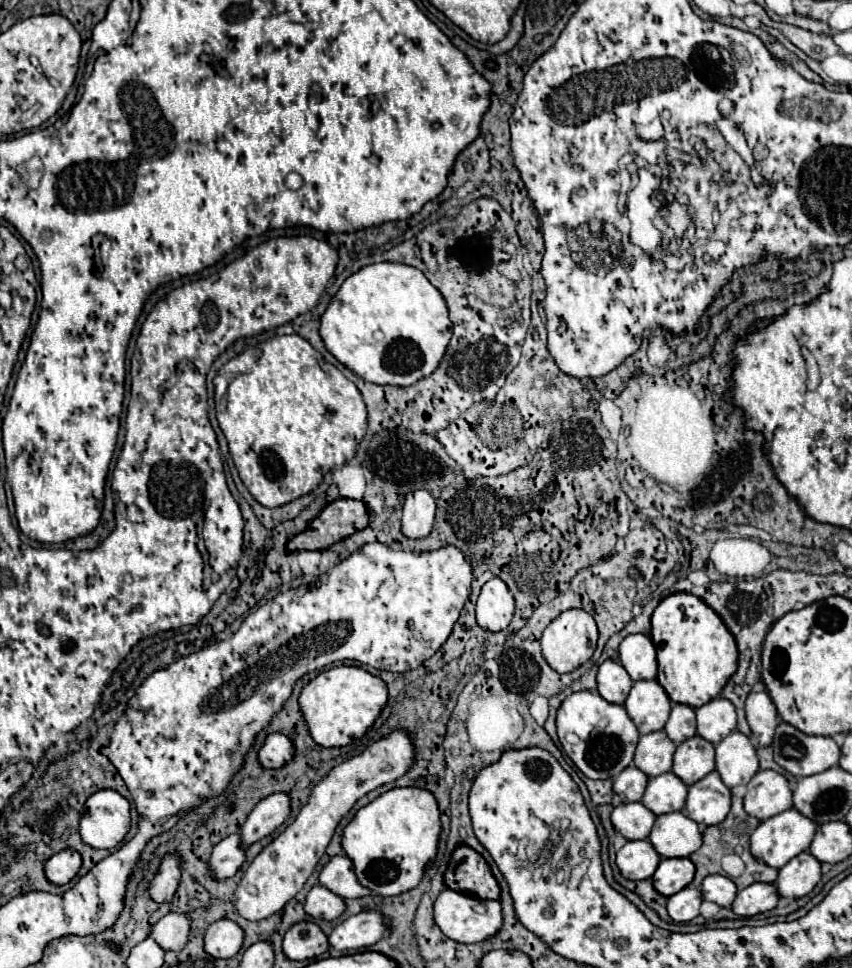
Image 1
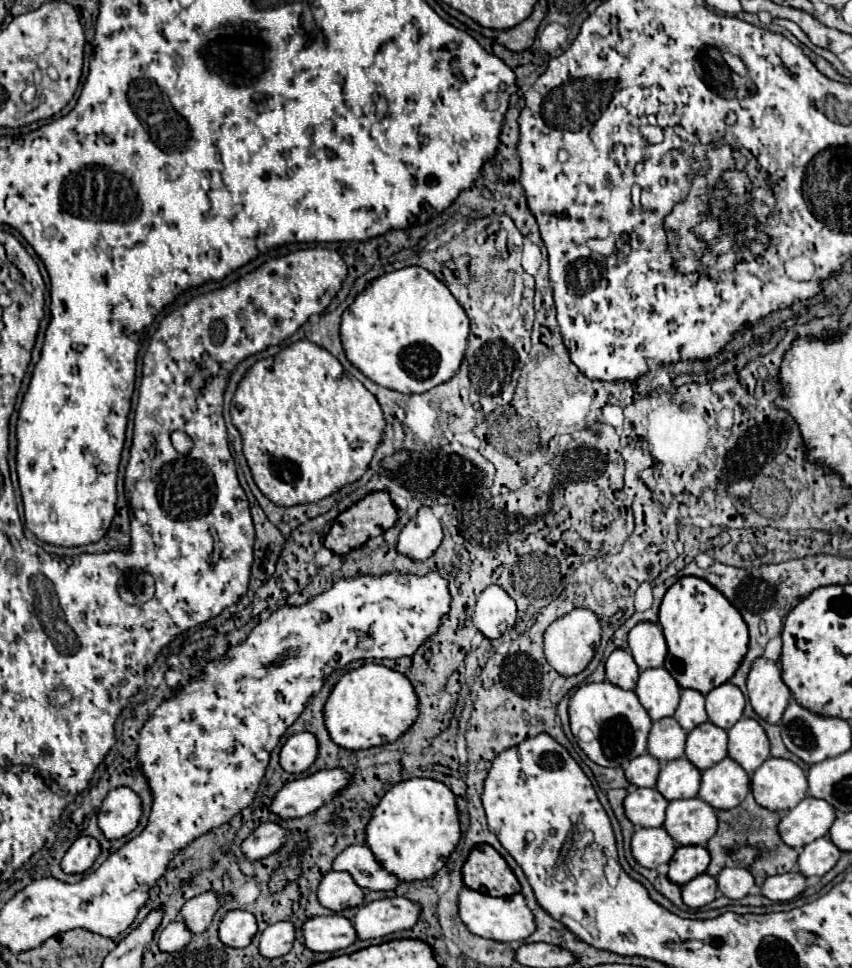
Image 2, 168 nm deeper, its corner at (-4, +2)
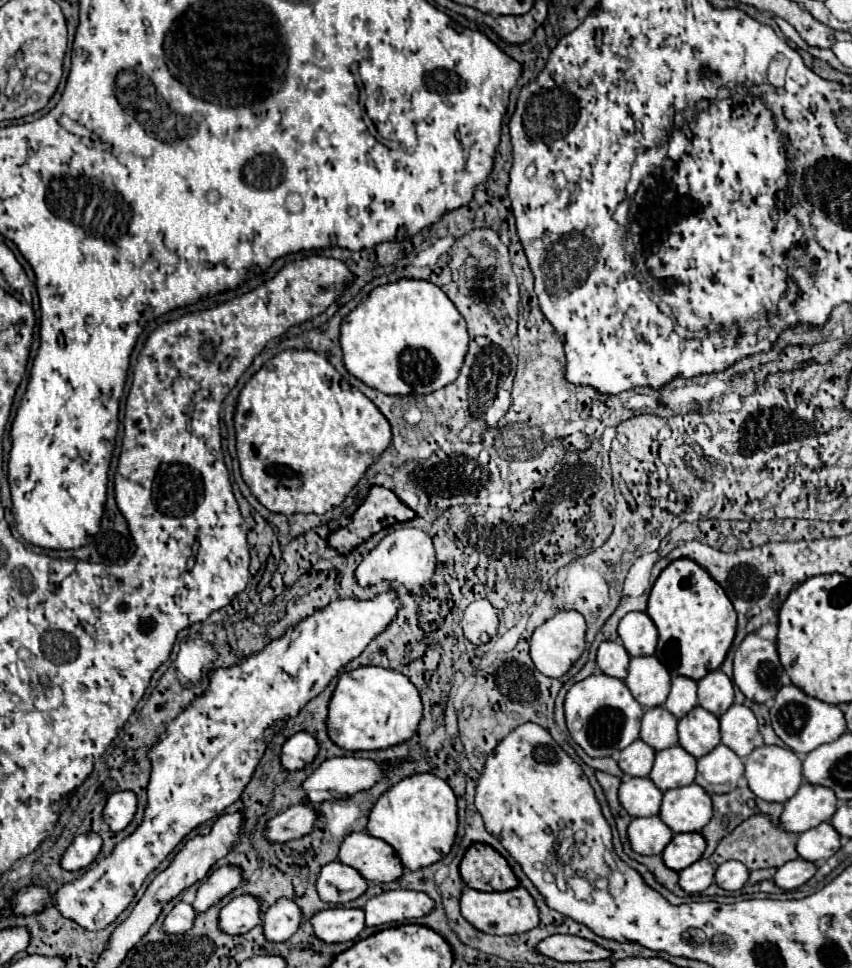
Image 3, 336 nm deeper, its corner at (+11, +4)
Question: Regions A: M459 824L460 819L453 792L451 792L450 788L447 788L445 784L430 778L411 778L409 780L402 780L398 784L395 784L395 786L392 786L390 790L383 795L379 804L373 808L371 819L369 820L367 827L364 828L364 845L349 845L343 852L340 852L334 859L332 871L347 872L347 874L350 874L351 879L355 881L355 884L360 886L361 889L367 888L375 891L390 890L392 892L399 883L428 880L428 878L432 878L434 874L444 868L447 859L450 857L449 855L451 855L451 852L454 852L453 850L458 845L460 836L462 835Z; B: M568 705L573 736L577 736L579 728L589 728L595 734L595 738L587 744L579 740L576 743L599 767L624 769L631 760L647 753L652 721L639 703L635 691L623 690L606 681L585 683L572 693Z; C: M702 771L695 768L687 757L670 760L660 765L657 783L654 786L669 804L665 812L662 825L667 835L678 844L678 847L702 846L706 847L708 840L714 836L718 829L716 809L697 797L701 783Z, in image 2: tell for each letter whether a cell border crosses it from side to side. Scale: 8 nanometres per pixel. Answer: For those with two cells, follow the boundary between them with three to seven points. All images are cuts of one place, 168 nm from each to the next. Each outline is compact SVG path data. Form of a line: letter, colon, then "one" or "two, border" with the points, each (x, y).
A: two, border (364, 844), (374, 856), (374, 859), (399, 882)
B: one
C: two, border (696, 797), (673, 799), (669, 802)

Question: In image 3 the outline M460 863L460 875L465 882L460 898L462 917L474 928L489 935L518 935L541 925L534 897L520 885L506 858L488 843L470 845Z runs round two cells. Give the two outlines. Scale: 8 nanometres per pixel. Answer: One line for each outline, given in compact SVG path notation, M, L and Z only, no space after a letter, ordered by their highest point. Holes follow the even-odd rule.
M488 843L470 845L460 863L465 885L482 892L505 892L521 886L506 858Z
M466 886L460 898L460 908L465 920L480 932L489 935L518 935L541 925L536 901L523 886L505 892L482 892Z

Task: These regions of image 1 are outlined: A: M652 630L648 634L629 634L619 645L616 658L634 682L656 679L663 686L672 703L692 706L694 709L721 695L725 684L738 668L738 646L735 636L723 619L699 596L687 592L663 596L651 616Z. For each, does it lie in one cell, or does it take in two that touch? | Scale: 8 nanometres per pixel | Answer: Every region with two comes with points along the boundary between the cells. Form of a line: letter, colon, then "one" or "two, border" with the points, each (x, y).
A: two, border (650, 635), (649, 637), (656, 650), (656, 678)

